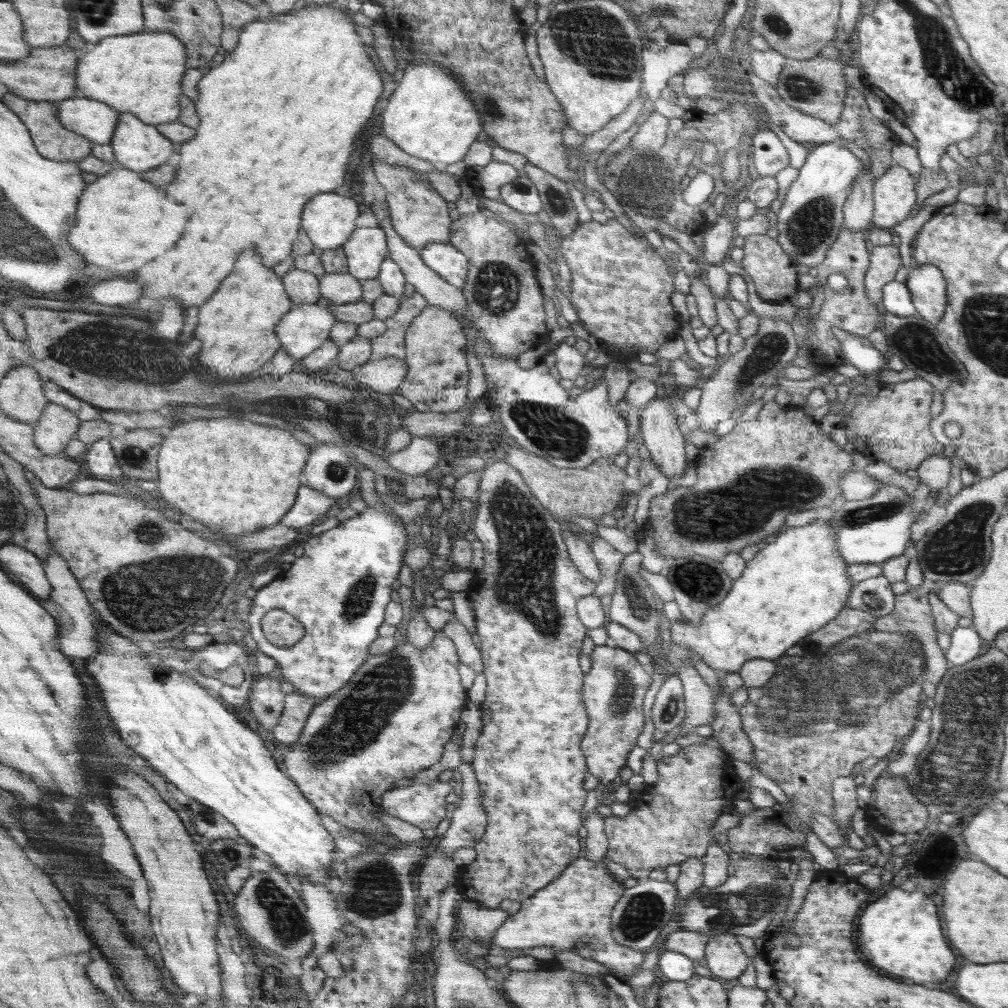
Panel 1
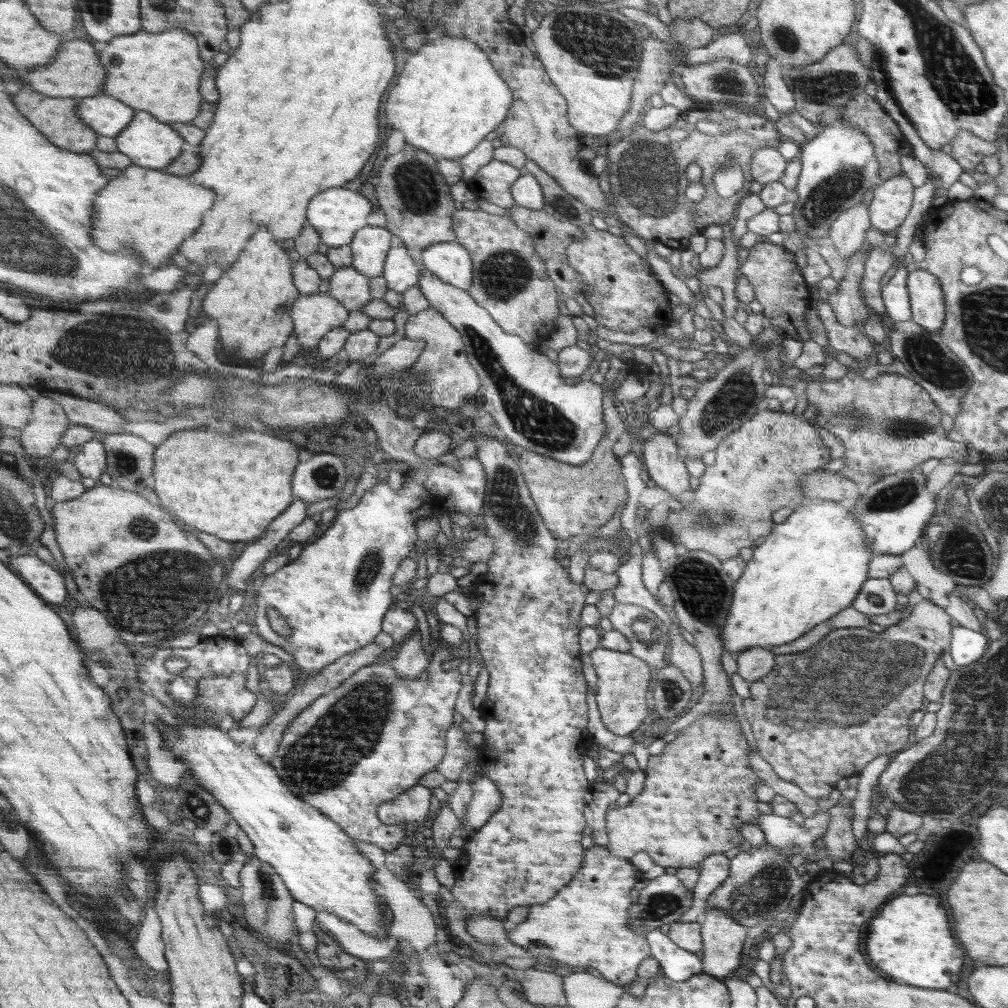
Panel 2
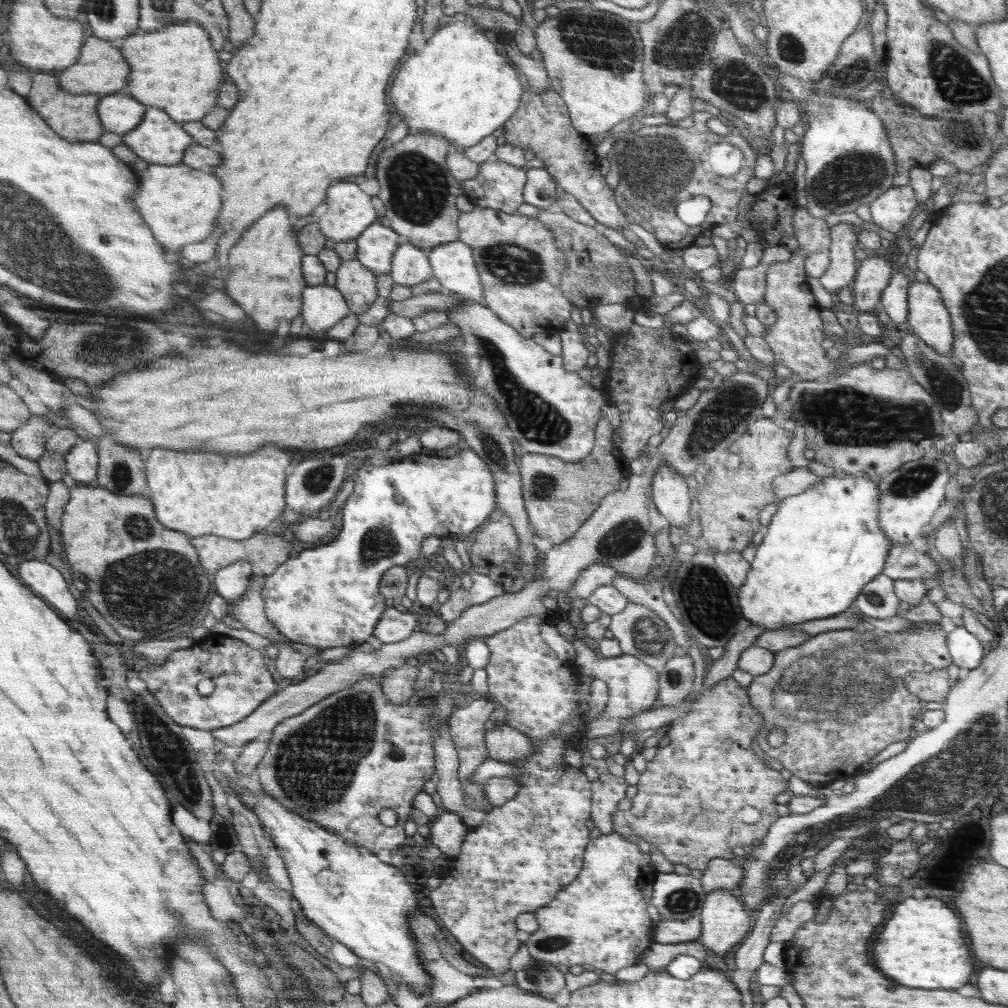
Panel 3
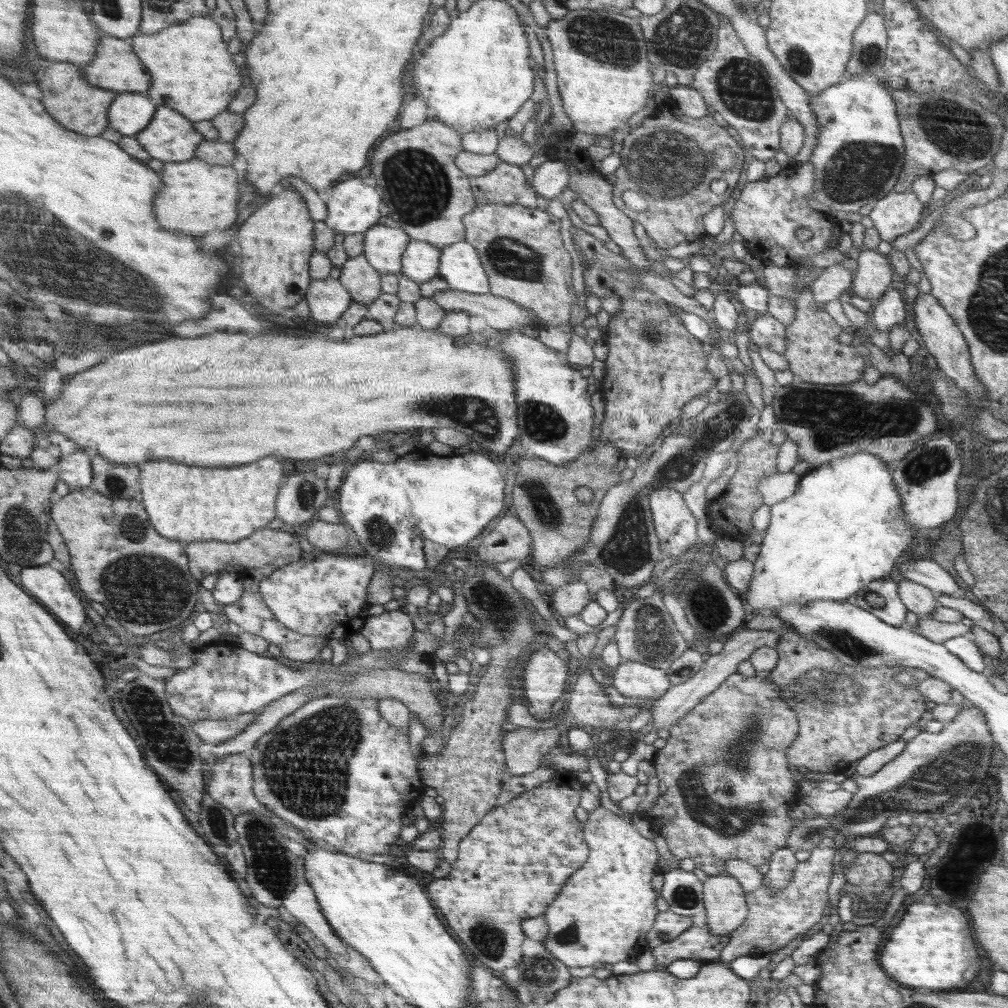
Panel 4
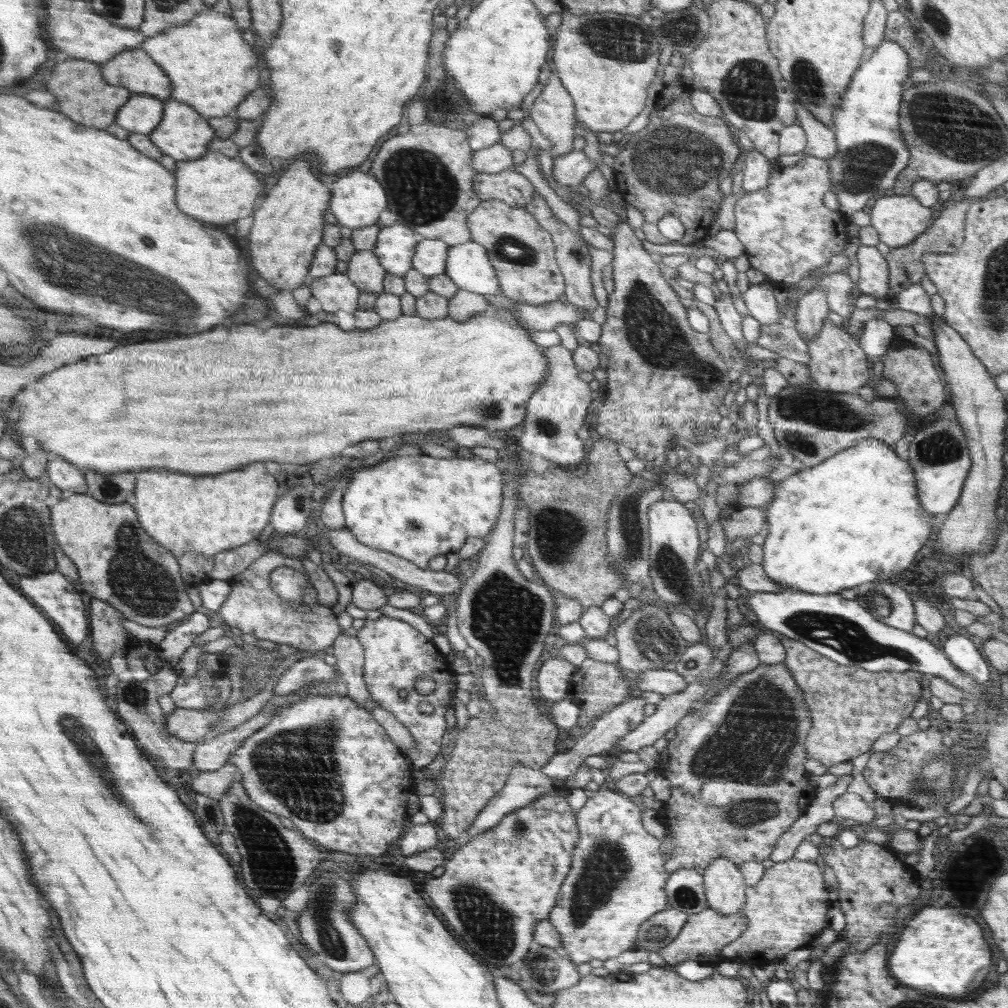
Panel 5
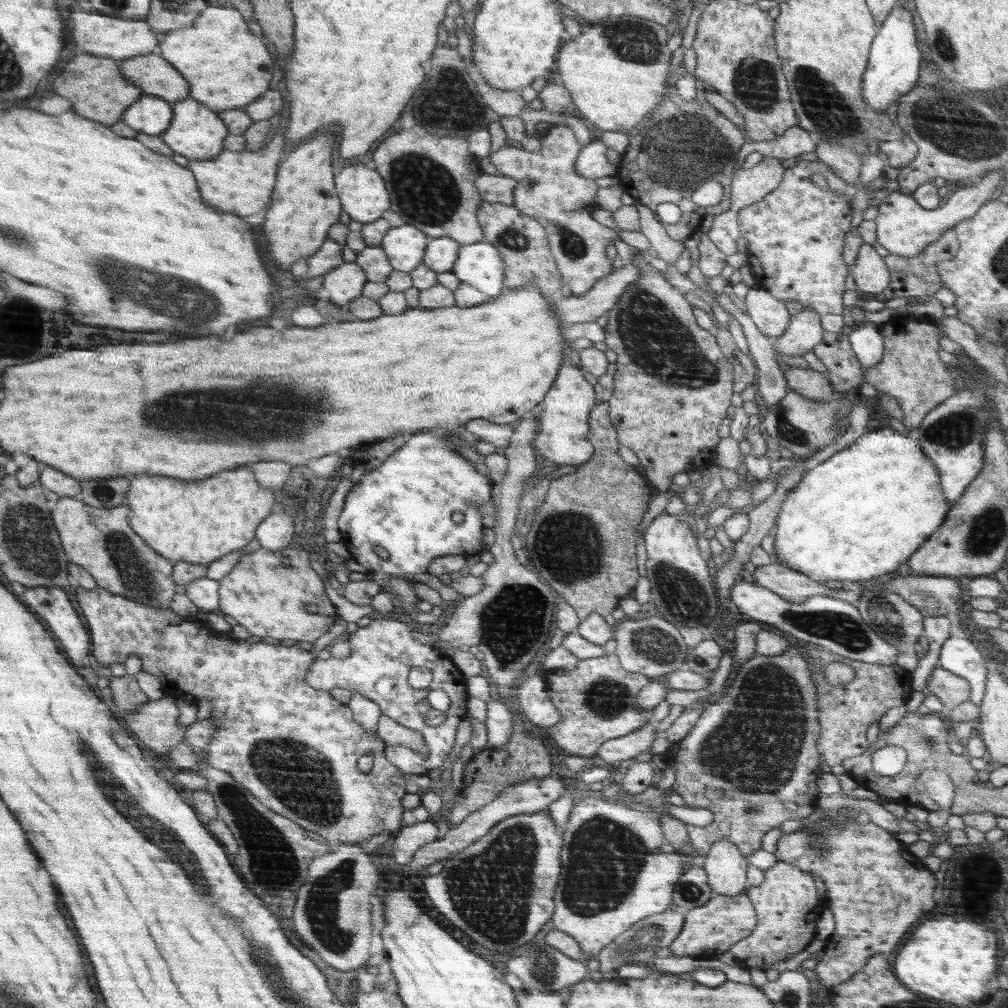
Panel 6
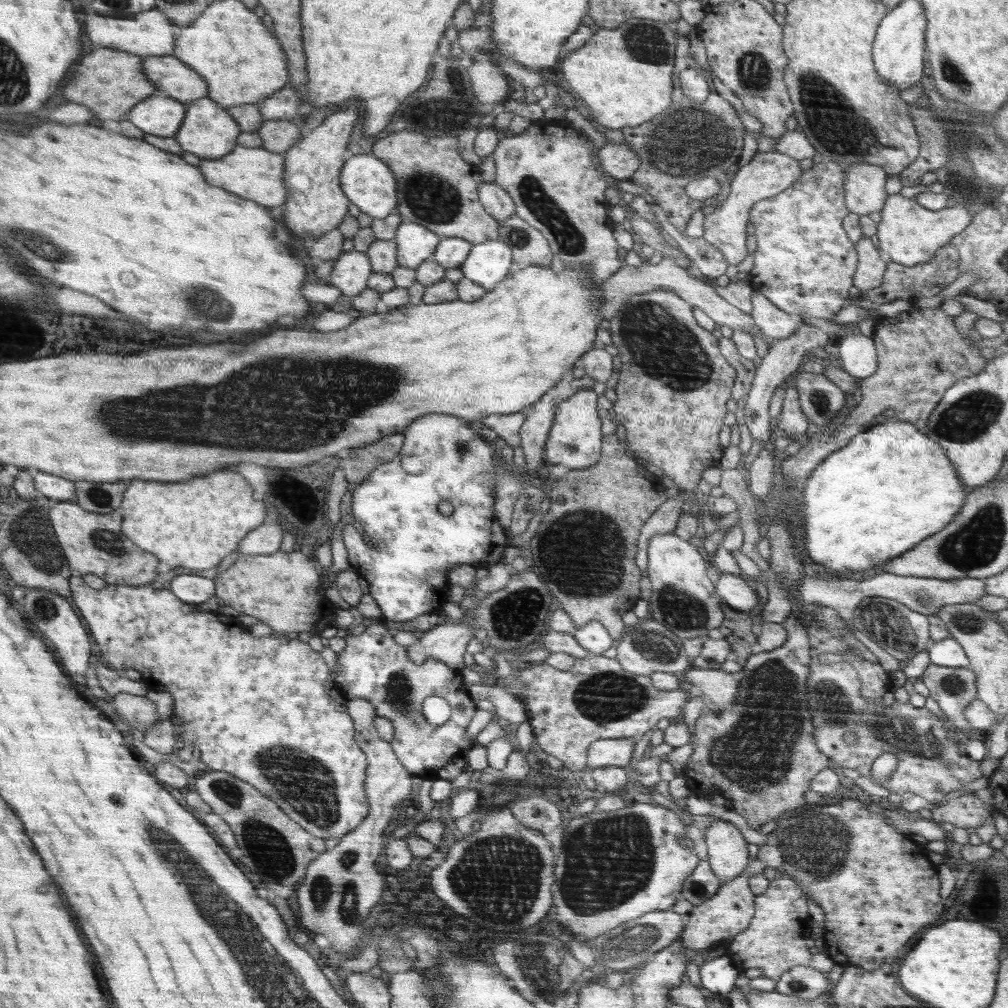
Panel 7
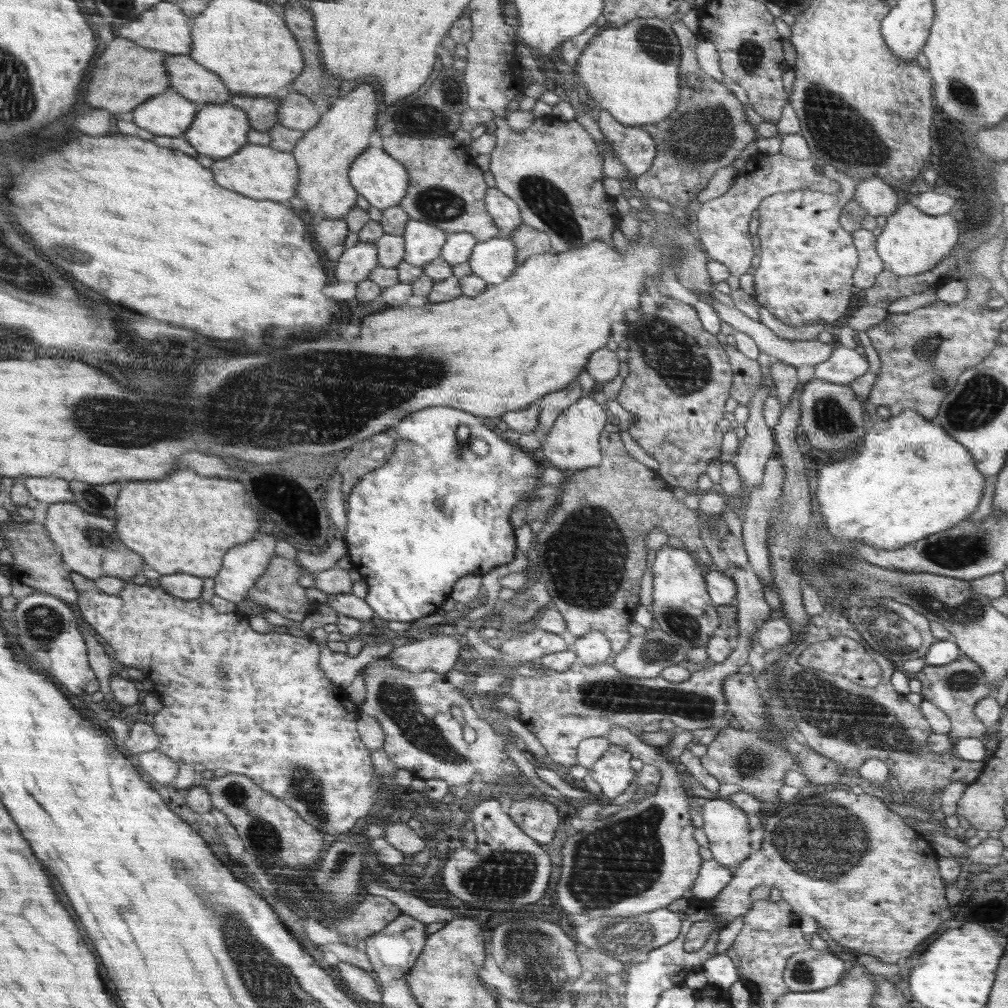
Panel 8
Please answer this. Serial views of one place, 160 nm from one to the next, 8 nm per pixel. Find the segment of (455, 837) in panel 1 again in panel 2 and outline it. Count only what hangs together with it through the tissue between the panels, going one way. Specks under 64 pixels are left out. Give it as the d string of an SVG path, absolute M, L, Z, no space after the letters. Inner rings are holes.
M484 776L477 778L473 780L471 789L473 790L472 798L467 802L468 806L461 818L461 823L454 831L454 836L460 836L465 840L474 836L474 833L486 824L486 820L502 804L502 794L493 780L488 780Z

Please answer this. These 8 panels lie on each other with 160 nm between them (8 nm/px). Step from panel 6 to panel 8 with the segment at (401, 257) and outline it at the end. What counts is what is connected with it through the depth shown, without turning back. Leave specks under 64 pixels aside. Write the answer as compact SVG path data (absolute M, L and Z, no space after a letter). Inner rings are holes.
M410 219L403 232L405 255L403 260L412 266L423 267L440 258L448 234L442 228Z

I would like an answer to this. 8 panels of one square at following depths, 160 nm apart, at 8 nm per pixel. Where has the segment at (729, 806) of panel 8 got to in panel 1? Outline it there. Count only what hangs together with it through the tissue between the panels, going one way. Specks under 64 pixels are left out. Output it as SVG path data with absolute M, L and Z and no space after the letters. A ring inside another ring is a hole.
M734 934L710 936L705 948L705 959L710 972L728 985L735 982L750 962Z

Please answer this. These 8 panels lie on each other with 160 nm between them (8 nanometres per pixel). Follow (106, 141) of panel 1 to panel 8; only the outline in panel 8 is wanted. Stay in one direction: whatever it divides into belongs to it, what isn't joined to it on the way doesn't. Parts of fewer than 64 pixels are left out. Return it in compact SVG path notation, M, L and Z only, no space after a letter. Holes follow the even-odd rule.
M168 88L168 92L156 95L156 100L140 104L140 108L132 112L132 122L158 136L181 136L188 131L203 105Z

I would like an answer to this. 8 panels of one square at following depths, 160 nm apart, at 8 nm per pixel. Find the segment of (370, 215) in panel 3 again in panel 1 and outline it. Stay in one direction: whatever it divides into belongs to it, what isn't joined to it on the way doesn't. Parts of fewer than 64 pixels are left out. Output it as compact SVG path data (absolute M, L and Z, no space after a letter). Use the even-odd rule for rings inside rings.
M334 192L316 195L303 208L301 229L319 249L343 246L354 234L354 221L360 216L358 202Z

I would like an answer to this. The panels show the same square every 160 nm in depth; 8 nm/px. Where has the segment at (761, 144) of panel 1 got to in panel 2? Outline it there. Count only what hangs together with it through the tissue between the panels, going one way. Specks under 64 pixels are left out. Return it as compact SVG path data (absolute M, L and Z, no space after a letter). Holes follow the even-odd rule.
M776 147L762 148L755 154L752 160L753 180L761 185L780 181L784 176L787 160L783 158Z

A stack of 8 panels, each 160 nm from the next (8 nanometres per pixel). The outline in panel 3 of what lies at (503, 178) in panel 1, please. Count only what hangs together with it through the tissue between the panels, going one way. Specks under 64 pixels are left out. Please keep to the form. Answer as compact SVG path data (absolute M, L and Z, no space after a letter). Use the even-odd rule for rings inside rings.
M484 161L480 165L480 174L463 182L463 190L475 207L514 213L524 204L526 182L525 168L502 161Z

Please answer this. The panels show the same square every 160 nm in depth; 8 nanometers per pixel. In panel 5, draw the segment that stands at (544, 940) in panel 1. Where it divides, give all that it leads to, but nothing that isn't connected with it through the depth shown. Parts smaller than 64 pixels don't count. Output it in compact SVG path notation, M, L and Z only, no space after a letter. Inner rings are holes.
M610 783L599 786L594 796L588 797L579 810L577 826L578 822L584 840L580 840L580 848L576 848L576 868L572 868L572 876L568 876L564 892L560 892L560 904L556 904L556 912L548 916L550 924L560 934L563 955L576 965L595 958L603 961L616 958L622 952L634 949L639 927L670 903L666 893L670 874L664 872L664 860L658 850L660 842L642 828L640 808L628 800L628 795L618 792Z

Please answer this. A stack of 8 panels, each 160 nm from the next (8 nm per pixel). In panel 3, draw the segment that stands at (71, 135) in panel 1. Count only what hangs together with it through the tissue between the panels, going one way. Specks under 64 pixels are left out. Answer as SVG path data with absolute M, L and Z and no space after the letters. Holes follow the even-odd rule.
M56 70L35 72L31 83L27 100L32 100L32 108L36 108L35 112L40 114L48 126L51 126L64 140L72 144L96 142L105 134L106 129L103 128L99 116L100 95L66 92L60 88L59 71Z

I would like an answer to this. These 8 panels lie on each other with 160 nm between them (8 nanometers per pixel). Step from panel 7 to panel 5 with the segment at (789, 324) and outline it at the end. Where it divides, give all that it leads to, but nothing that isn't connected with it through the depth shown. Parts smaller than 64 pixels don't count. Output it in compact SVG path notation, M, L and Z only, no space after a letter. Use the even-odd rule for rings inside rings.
M750 284L748 290L741 294L749 315L758 320L760 324L770 324L784 320L784 314L778 308L778 302L774 297L774 289L772 284Z

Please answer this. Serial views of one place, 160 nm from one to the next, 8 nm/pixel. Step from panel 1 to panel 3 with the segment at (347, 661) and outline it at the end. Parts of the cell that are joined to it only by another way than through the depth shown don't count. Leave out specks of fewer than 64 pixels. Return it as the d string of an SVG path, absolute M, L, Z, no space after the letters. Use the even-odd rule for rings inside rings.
M472 449L461 450L454 457L430 457L422 453L416 453L411 456L403 457L402 460L389 464L388 466L372 466L371 464L362 464L356 467L358 472L352 477L354 480L354 491L345 502L342 515L342 529L335 539L324 545L317 546L313 549L304 549L298 554L297 558L288 559L283 562L270 576L265 577L262 586L261 596L264 600L265 614L268 621L282 634L287 640L308 644L308 646L317 646L321 650L331 648L344 648L344 646L360 646L366 640L372 638L375 632L375 625L379 624L380 617L386 611L386 599L380 594L380 582L384 572L395 566L402 566L418 558L420 542L422 538L430 535L436 535L440 538L456 538L458 534L470 534L472 530L477 530L478 526L494 512L497 496L495 491L495 477L491 467L479 456L479 453Z

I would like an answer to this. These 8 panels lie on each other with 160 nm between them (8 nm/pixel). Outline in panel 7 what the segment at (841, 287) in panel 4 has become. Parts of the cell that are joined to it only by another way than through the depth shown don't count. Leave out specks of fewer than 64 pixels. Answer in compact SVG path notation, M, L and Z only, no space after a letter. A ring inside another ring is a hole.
M810 324L800 325L797 331L794 331L790 336L783 339L776 339L769 346L769 351L765 357L758 360L755 377L746 398L746 405L743 411L744 424L749 428L753 441L761 440L763 442L763 449L770 449L773 440L772 430L770 429L771 416L769 413L769 404L770 399L774 396L774 392L778 390L777 386L786 384L793 374L801 370L805 361L805 352L824 347L829 337L830 334L822 331L820 327Z

